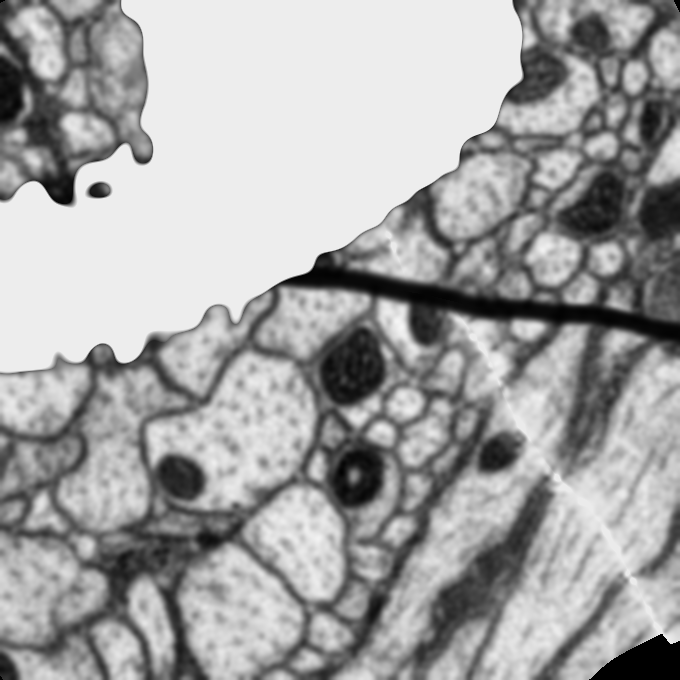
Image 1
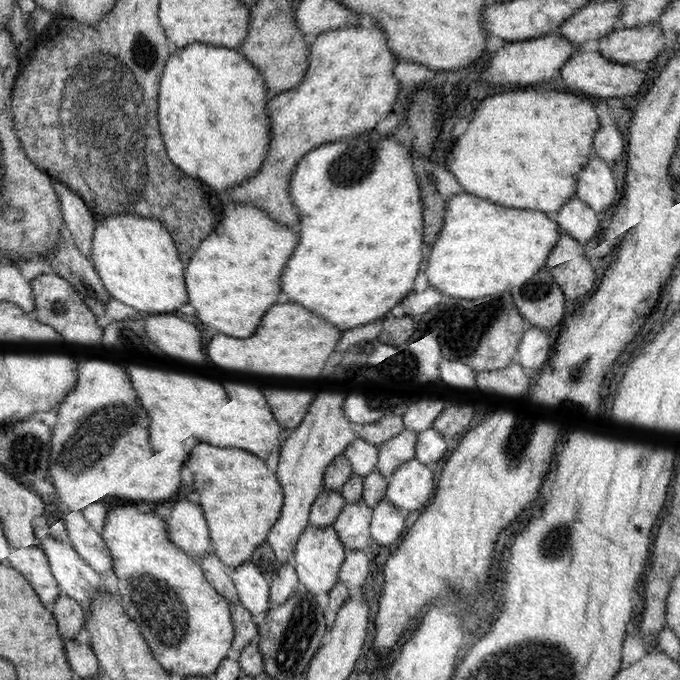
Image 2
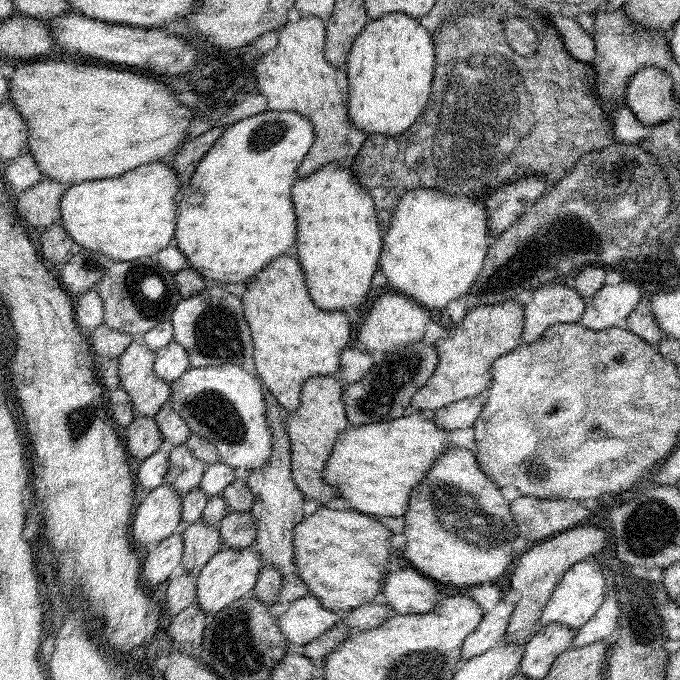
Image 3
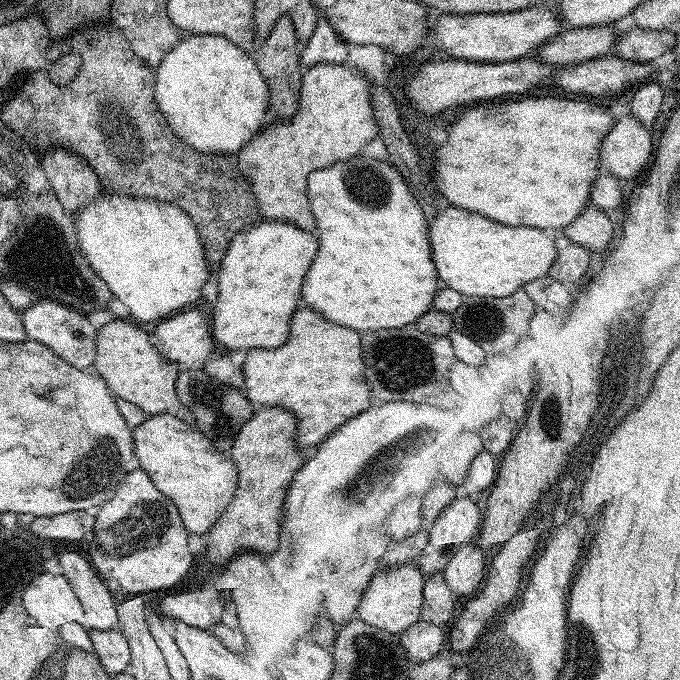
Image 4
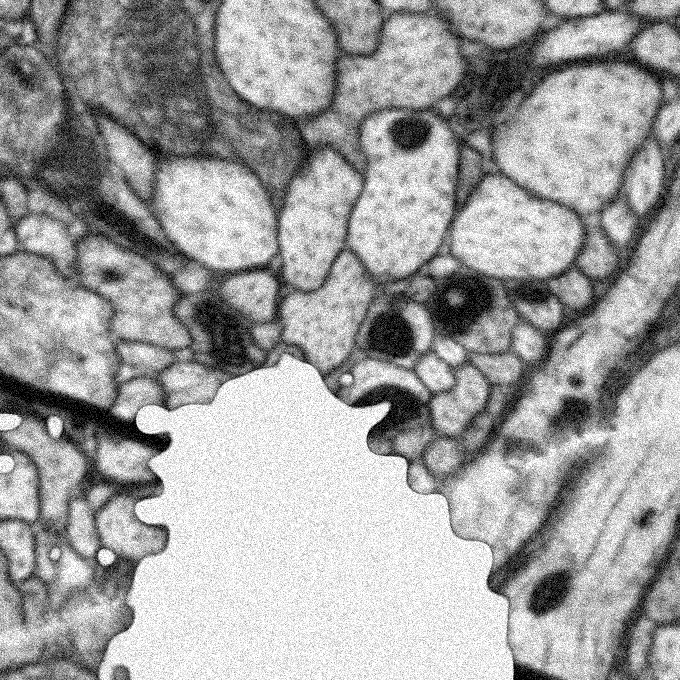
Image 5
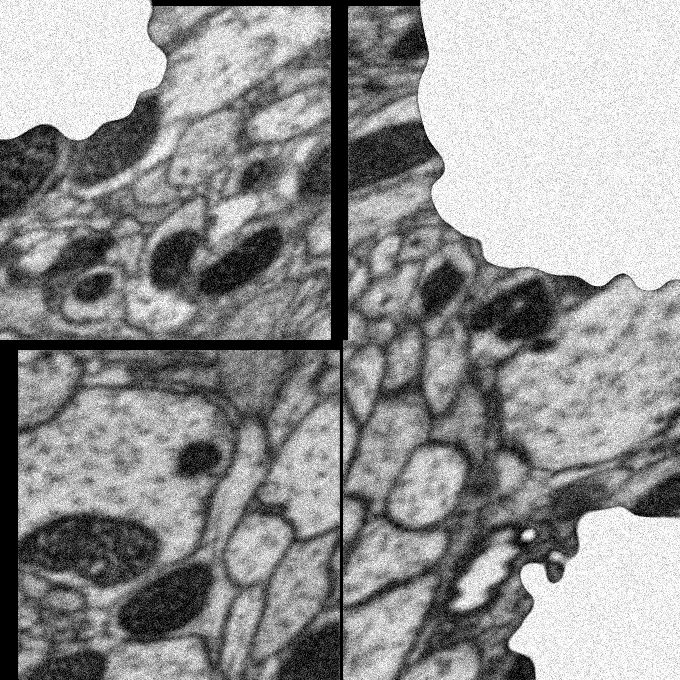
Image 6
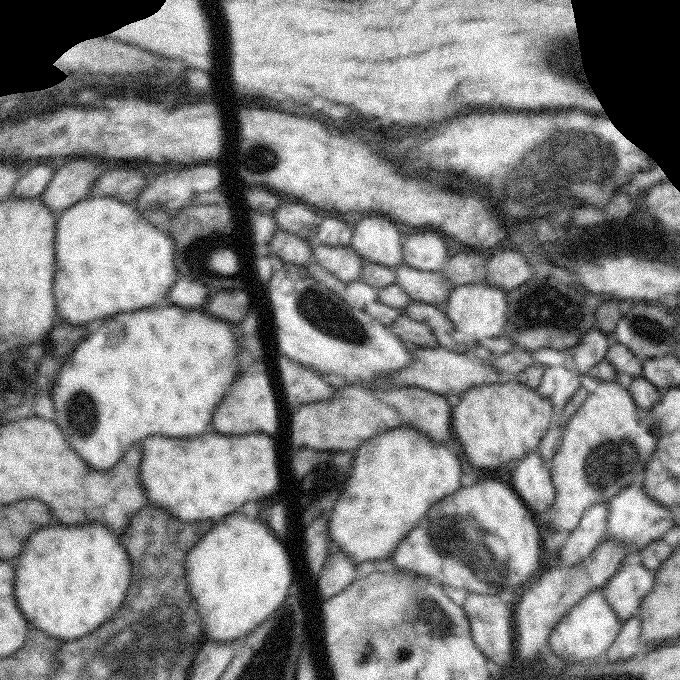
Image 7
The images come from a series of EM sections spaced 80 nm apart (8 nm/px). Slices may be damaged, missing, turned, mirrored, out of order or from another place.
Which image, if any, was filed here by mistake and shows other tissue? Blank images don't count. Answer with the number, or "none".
6

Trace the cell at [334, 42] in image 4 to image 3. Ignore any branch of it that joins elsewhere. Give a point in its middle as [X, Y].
[321, 0]

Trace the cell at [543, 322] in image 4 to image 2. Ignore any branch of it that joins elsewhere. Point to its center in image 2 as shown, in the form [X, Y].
[533, 352]

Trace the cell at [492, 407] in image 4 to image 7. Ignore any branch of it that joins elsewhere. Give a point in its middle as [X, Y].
[291, 248]

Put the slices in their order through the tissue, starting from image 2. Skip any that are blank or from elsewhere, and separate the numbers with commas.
2, 5, 3, 7, 1, 4

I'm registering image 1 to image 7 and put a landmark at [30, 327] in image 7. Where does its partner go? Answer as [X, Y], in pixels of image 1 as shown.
[213, 562]

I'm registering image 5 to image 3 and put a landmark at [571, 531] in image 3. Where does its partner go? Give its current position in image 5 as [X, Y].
[40, 424]

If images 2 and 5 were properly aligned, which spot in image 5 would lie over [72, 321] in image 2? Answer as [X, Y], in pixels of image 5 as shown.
[128, 288]

